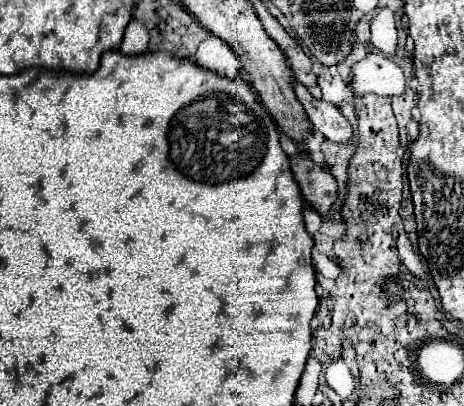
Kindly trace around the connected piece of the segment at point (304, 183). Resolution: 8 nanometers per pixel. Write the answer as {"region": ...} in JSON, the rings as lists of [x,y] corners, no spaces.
{"region":[[[307,153],[291,159],[293,175],[301,187],[305,203],[321,217],[331,217],[331,205],[337,201],[337,183]]]}

